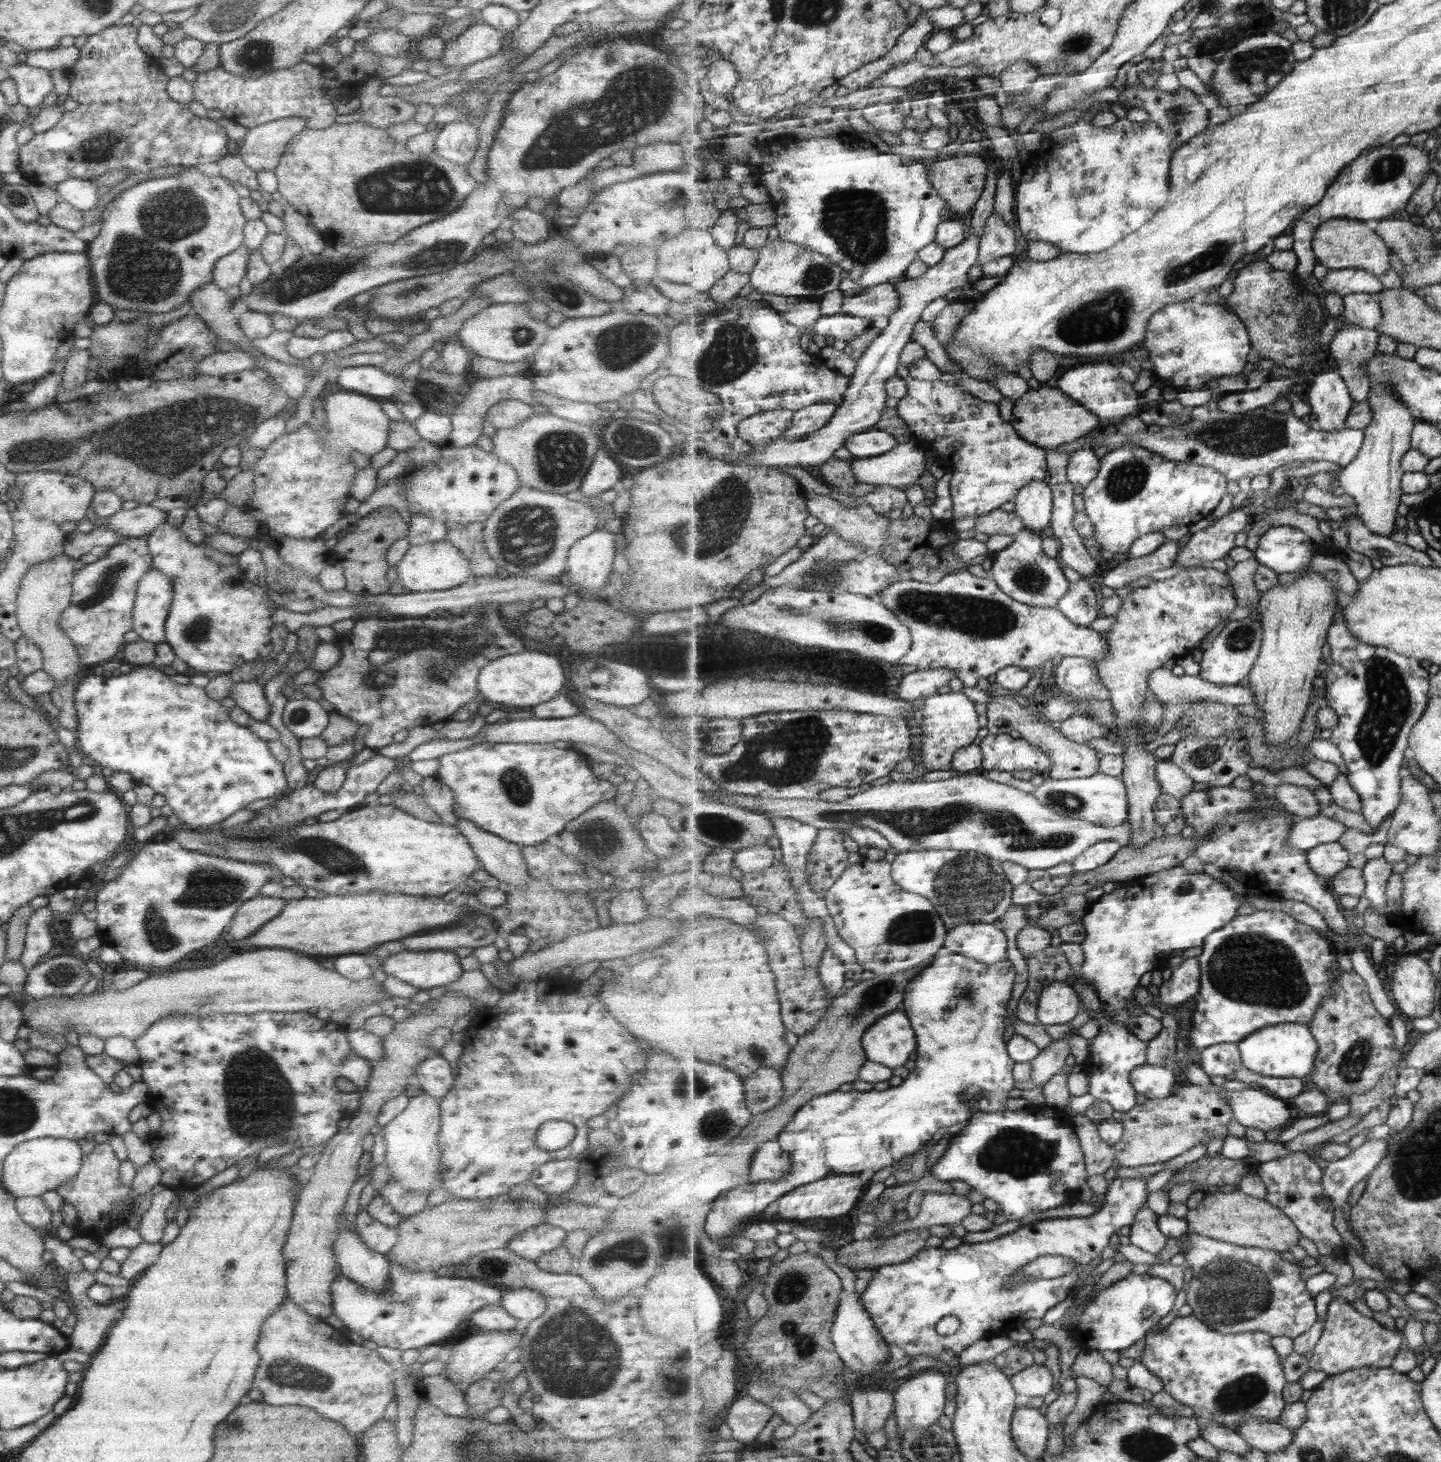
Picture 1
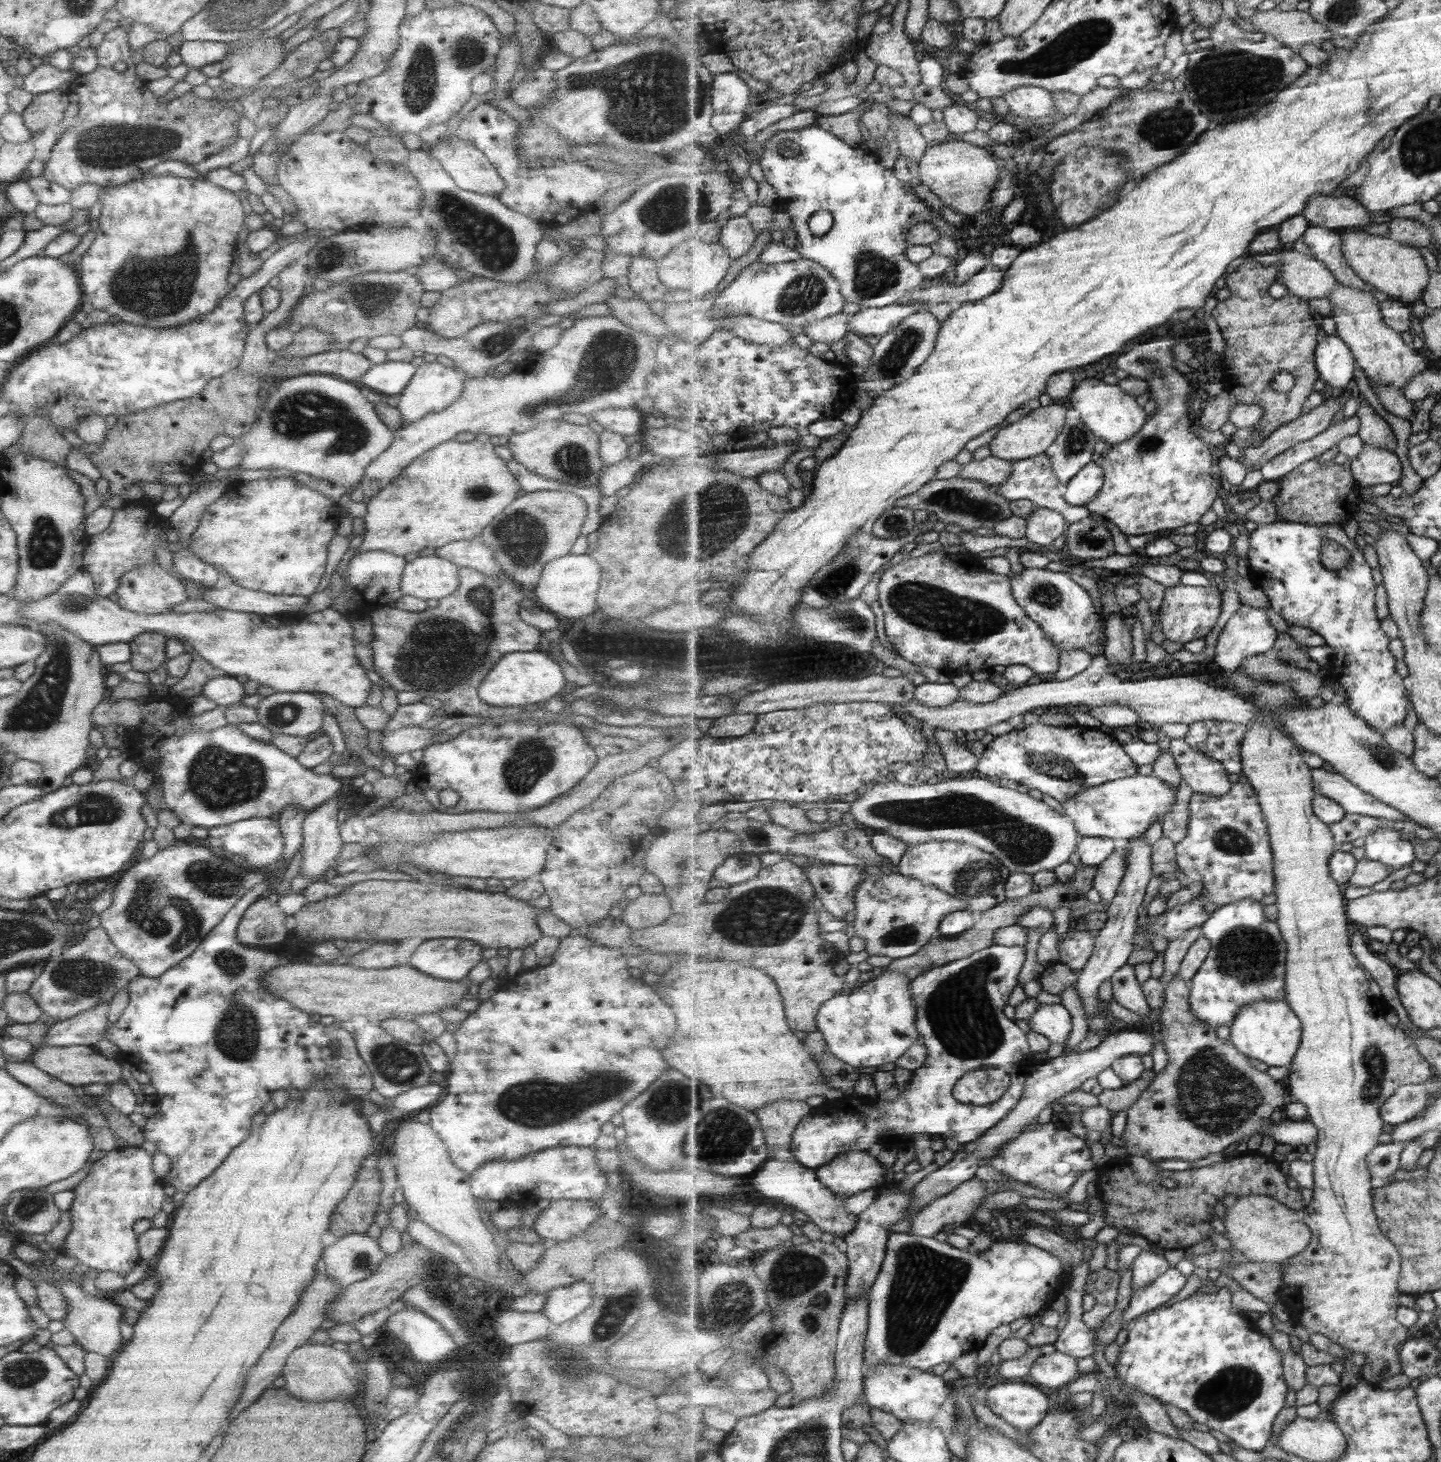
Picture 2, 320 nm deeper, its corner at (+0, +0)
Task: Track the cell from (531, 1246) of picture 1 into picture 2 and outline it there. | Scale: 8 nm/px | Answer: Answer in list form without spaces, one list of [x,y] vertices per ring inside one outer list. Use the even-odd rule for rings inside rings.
[[[588,1200],[550,1201],[538,1213],[532,1229],[543,1241],[566,1241],[583,1232],[600,1213],[598,1204]]]

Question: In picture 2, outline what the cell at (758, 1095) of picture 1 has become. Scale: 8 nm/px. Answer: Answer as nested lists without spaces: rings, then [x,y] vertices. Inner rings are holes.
[[[778,1100],[759,1109],[755,1115],[765,1131],[769,1146],[792,1148],[793,1135],[801,1121],[811,1114],[814,1102],[805,1100]]]

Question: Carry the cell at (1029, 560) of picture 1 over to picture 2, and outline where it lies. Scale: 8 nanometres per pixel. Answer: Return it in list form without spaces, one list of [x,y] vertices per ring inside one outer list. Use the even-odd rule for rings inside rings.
[[[1024,568],[1019,575],[1010,573],[1012,593],[1025,612],[1045,631],[1058,652],[1084,648],[1092,656],[1106,649],[1105,632],[1107,614],[1098,609],[1094,596],[1066,572],[1053,572],[1043,568]]]

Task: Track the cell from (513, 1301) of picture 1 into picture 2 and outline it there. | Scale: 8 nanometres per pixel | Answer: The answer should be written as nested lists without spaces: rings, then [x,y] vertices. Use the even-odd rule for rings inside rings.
[[[584,1281],[552,1288],[545,1294],[544,1308],[539,1311],[552,1326],[565,1323],[585,1311],[591,1304],[592,1288]]]

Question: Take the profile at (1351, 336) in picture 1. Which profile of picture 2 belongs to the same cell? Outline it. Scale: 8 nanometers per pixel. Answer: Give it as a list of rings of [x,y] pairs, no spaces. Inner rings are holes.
[[[1358,394],[1361,401],[1357,410],[1359,422],[1361,422],[1361,429],[1359,429],[1359,436],[1363,439],[1367,446],[1375,448],[1388,448],[1388,450],[1395,450],[1397,448],[1397,440],[1393,436],[1391,426],[1387,424],[1387,420],[1383,420],[1375,408],[1369,406],[1369,402]]]

